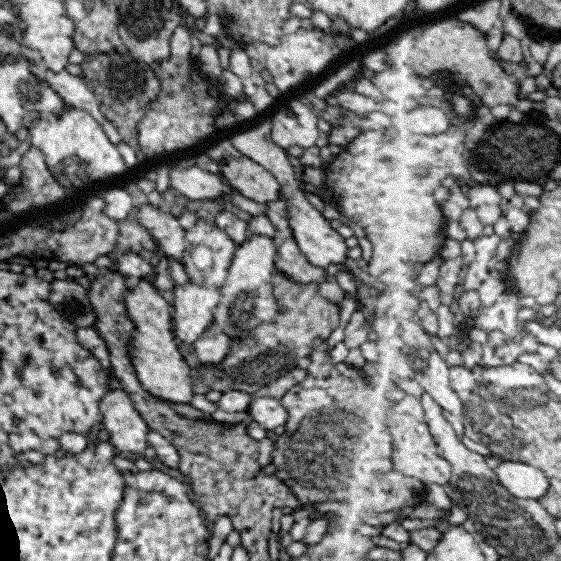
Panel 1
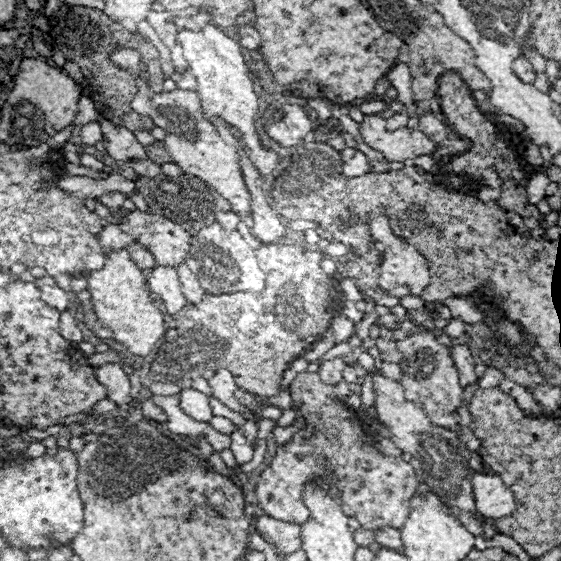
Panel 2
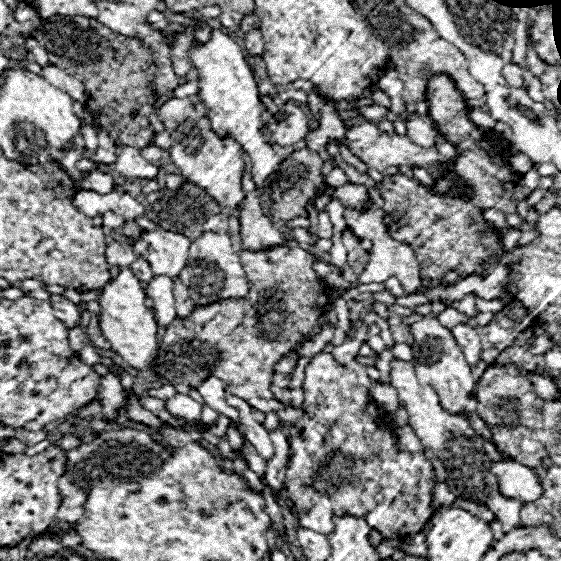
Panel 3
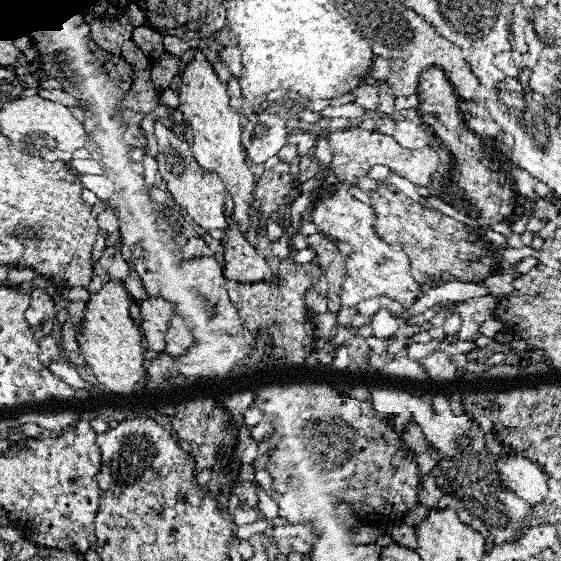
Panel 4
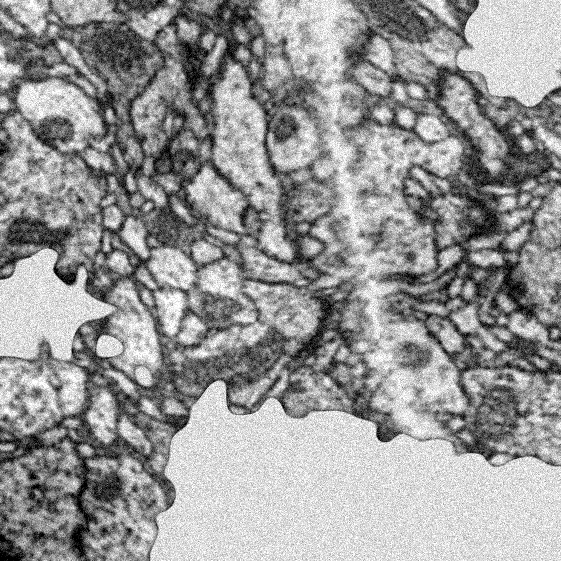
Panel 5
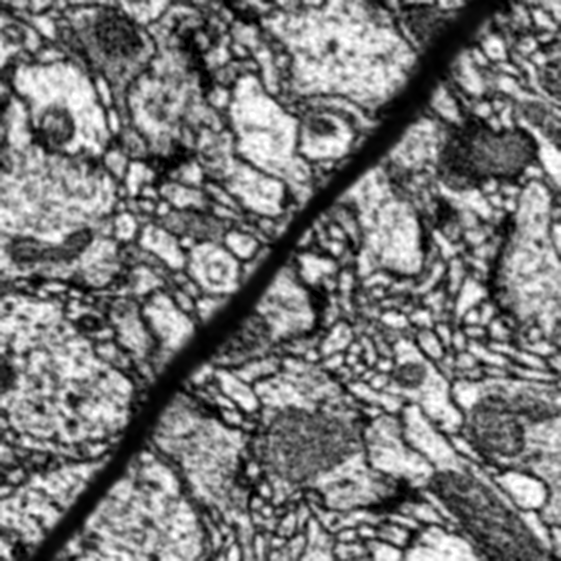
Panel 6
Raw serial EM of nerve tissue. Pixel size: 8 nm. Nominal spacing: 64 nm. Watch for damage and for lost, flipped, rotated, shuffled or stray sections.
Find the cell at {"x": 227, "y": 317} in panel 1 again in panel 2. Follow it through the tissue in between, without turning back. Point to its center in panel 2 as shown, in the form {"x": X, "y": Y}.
{"x": 222, "y": 260}

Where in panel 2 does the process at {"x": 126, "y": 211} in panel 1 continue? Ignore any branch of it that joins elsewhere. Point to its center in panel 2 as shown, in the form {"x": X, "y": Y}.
{"x": 115, "y": 201}

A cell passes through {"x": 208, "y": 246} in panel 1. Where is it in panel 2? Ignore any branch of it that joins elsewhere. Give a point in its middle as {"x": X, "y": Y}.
{"x": 170, "y": 243}

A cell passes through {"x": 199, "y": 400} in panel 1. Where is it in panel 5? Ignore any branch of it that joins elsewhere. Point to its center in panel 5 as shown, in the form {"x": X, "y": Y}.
{"x": 171, "y": 406}

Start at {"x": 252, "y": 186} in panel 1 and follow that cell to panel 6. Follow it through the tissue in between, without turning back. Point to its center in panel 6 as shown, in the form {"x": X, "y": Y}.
{"x": 260, "y": 192}

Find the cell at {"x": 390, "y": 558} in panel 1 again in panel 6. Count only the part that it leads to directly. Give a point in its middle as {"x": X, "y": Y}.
{"x": 342, "y": 551}

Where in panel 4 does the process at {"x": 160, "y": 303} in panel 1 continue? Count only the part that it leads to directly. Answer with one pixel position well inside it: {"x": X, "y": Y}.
{"x": 112, "y": 343}

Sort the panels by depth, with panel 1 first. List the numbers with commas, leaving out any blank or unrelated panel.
1, 6, 5, 4, 3, 2

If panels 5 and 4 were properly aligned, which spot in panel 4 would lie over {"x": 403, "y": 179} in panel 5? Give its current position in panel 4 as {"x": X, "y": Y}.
{"x": 369, "y": 180}

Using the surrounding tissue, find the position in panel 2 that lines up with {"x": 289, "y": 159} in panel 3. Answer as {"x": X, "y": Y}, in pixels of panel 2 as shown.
{"x": 298, "y": 157}

